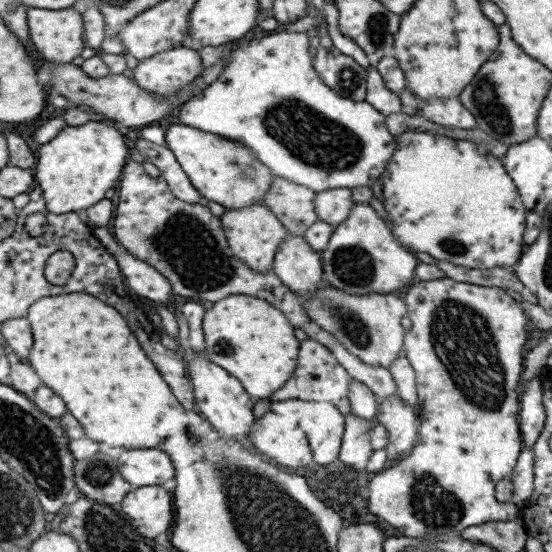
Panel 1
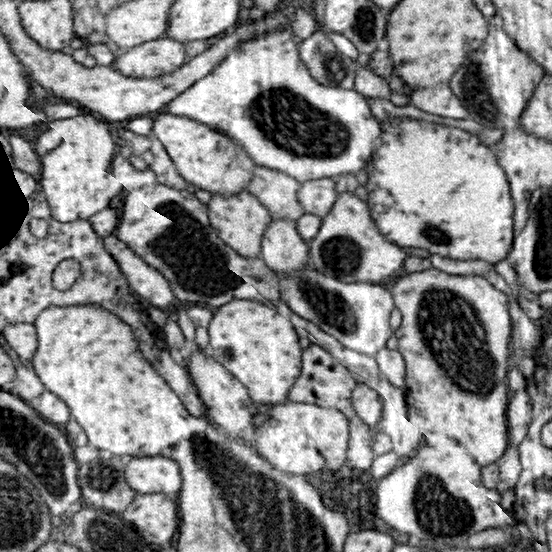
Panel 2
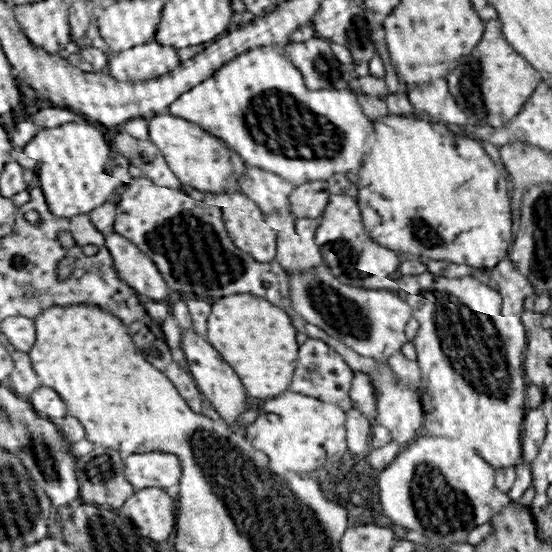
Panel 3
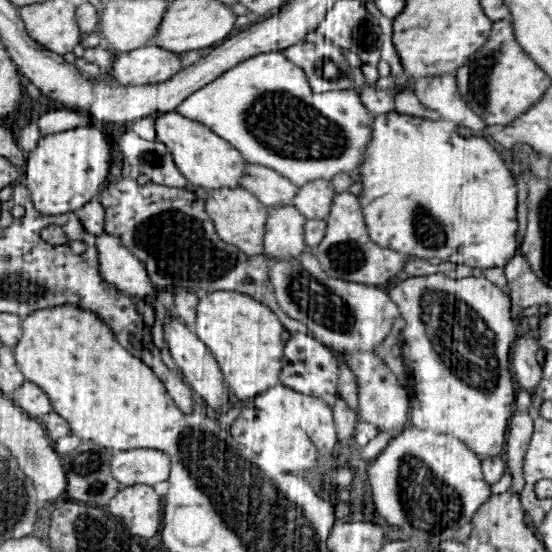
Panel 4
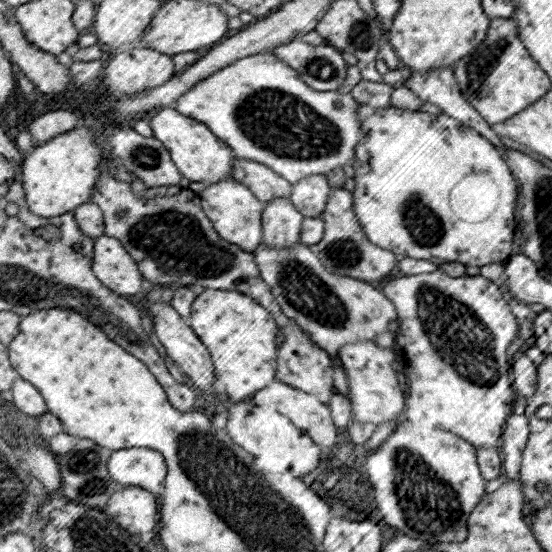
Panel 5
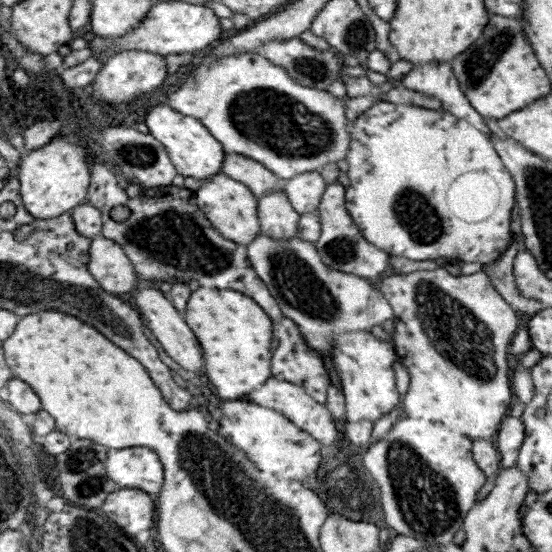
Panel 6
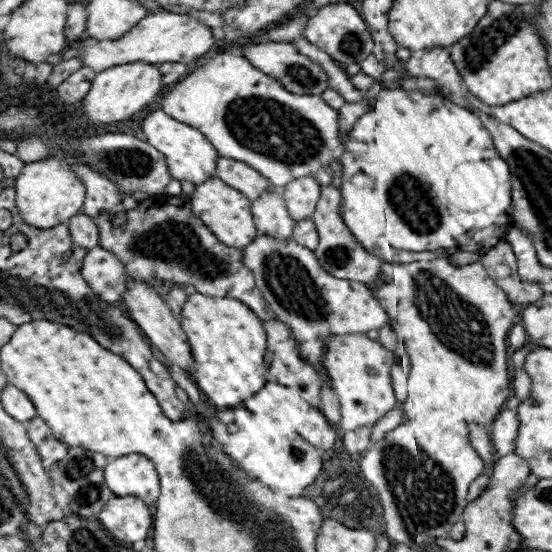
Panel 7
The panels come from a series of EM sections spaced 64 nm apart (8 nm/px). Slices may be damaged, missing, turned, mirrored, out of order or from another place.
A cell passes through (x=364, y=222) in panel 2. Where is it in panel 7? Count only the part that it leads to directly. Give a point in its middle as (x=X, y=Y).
(x=340, y=252)

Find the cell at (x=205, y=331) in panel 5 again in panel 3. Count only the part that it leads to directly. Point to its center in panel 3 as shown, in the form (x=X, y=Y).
(x=259, y=340)

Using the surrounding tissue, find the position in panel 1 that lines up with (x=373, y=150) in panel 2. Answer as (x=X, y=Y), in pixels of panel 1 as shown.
(x=382, y=158)

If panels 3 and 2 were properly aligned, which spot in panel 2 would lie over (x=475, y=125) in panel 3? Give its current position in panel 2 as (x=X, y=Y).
(x=476, y=120)

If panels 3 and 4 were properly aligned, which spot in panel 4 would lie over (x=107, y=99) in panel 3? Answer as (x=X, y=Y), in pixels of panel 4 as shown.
(x=117, y=102)

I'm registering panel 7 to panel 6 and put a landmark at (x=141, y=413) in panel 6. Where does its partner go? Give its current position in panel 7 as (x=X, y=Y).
(x=141, y=422)

